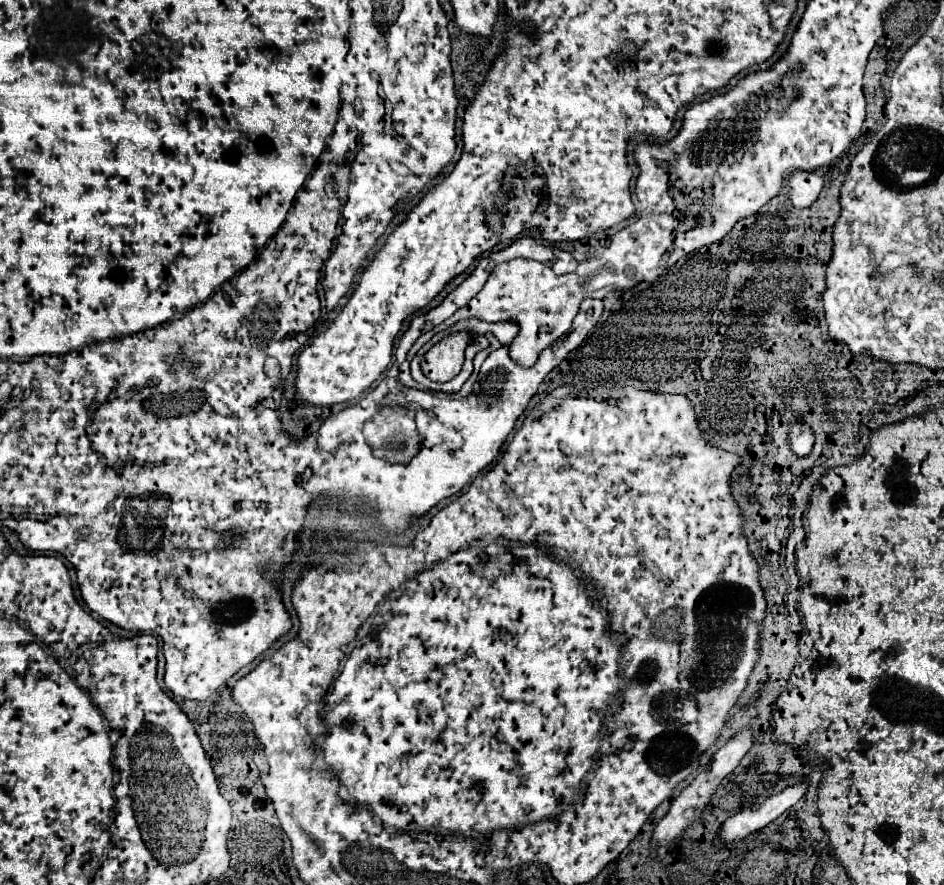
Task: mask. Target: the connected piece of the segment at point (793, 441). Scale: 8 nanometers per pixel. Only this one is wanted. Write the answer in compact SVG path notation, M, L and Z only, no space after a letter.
M796 422L788 428L788 440L790 440L790 450L798 456L804 458L812 452L814 446L814 432L808 424L804 422Z

